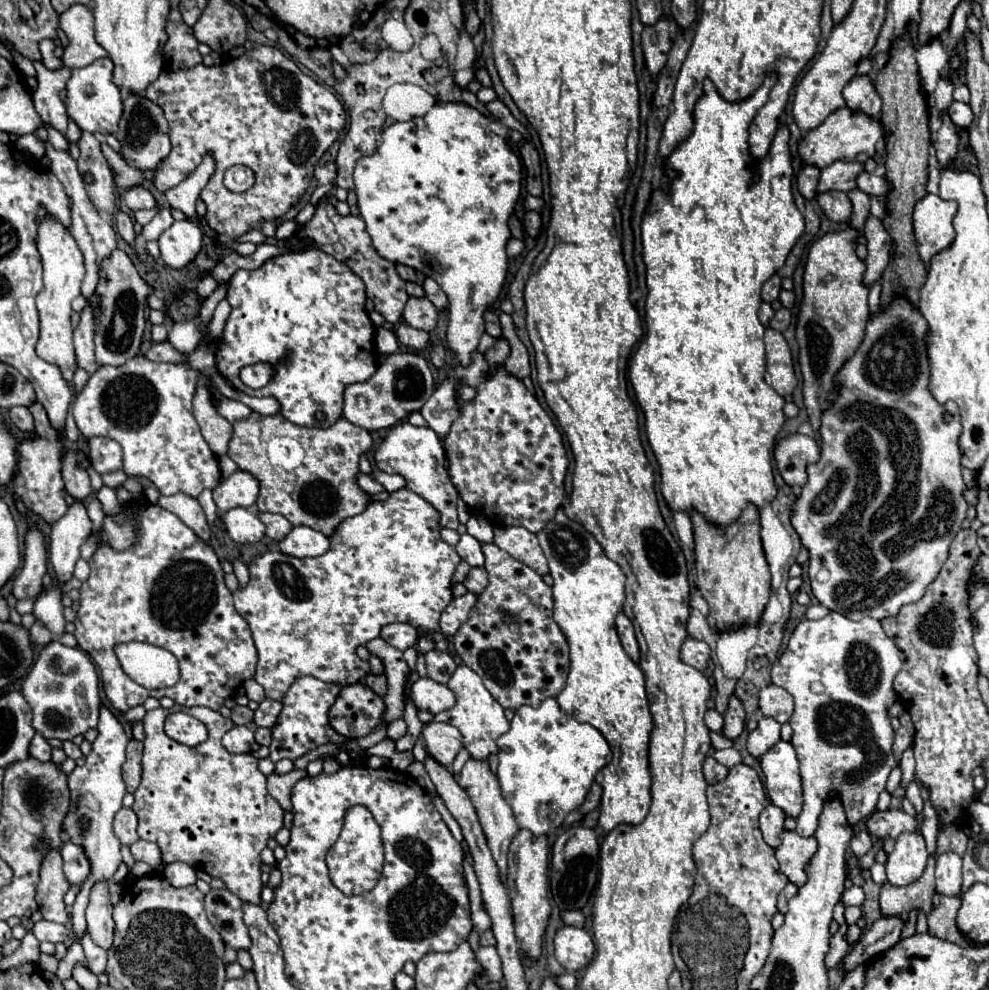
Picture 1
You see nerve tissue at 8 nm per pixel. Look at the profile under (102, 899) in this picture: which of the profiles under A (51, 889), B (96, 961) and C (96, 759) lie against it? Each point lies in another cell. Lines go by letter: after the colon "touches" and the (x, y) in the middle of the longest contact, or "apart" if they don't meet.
A: apart
B: touches (95, 941)
C: touches (88, 899)

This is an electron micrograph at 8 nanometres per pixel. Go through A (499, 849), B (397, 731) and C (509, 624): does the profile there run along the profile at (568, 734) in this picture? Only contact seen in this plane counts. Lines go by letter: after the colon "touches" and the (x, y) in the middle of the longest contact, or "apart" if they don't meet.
A: touches (506, 801)
B: apart
C: touches (533, 705)

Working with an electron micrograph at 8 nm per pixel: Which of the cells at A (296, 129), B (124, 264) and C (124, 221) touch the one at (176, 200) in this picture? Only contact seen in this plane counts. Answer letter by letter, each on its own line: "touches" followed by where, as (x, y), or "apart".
A: touches (193, 171)
B: apart
C: apart

